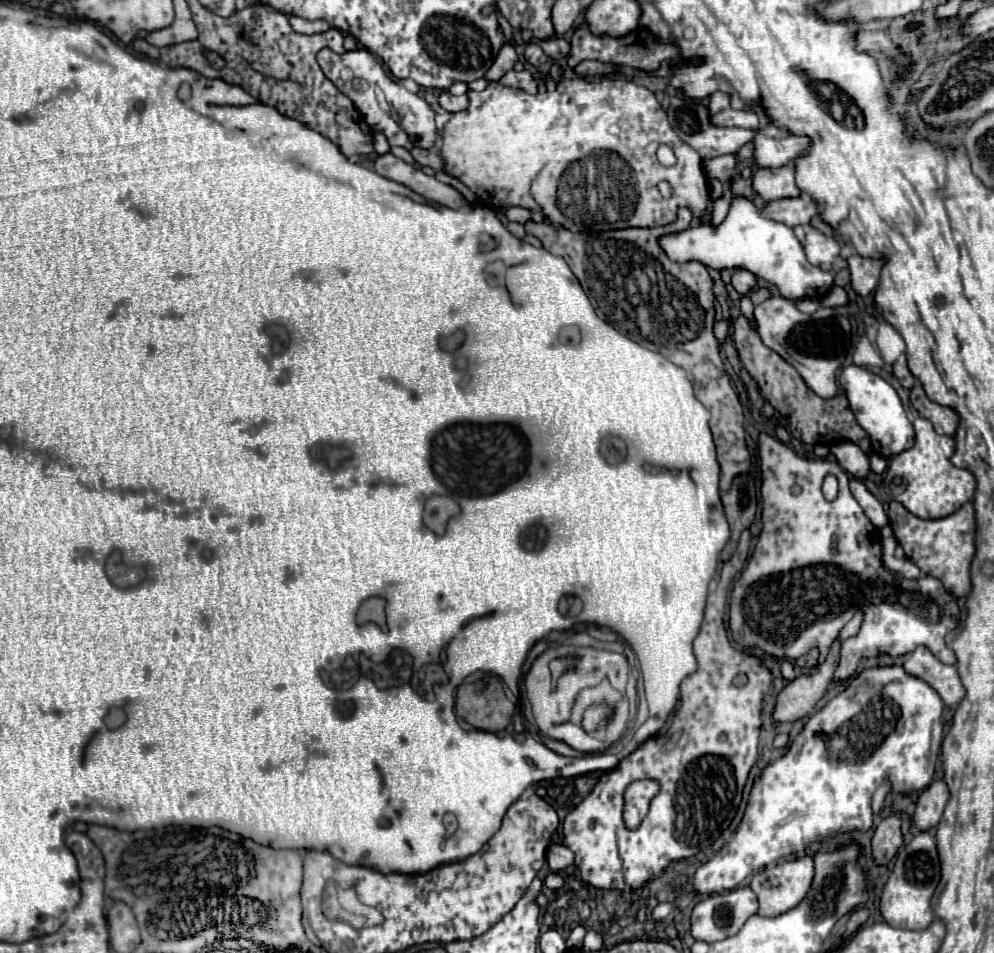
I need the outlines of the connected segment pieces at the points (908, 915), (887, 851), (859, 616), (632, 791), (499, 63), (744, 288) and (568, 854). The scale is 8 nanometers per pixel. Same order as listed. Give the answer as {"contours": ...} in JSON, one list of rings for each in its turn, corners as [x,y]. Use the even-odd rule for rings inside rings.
{"contours":[[[[931,833],[915,835],[907,845],[903,845],[895,857],[893,871],[883,887],[881,895],[881,915],[883,919],[901,929],[925,929],[933,921],[931,897],[939,883],[939,859],[937,845]]],[[[885,817],[871,839],[871,853],[875,859],[875,865],[889,865],[889,861],[895,857],[899,845],[903,843],[901,835],[901,821],[897,817]]],[[[857,611],[857,613],[855,613],[855,617],[853,617],[853,621],[849,621],[849,623],[841,629],[841,633],[839,633],[839,641],[845,641],[845,639],[853,637],[853,635],[857,633],[857,629],[861,627],[861,621],[863,621],[863,613],[861,613],[861,611]]],[[[635,781],[627,787],[623,817],[629,829],[637,827],[643,821],[649,809],[649,801],[657,795],[657,791],[659,791],[657,781]]],[[[508,42],[503,43],[501,53],[497,55],[497,61],[491,65],[489,73],[485,73],[487,81],[499,81],[507,71],[513,69],[513,65],[517,62],[517,52],[514,45]]],[[[735,269],[731,275],[731,285],[735,287],[735,291],[739,291],[741,295],[747,295],[753,287],[755,287],[757,279],[753,273],[745,271],[745,269]]],[[[553,843],[549,847],[549,853],[547,853],[547,863],[549,863],[549,867],[551,867],[553,873],[563,871],[563,869],[567,869],[573,863],[573,851],[567,849],[565,845]]]]}

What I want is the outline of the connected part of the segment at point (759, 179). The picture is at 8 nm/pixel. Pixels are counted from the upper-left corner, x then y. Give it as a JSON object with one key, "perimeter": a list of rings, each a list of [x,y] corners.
{"perimeter":[[[789,165],[777,169],[757,169],[753,173],[753,189],[765,201],[801,195],[801,191],[795,185],[795,171]]]}

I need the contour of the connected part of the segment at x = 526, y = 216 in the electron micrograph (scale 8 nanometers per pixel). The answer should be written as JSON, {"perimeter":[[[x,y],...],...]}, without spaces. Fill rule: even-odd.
{"perimeter":[[[509,207],[509,209],[505,209],[505,217],[507,217],[509,221],[527,223],[527,221],[531,219],[531,213],[529,213],[527,209],[523,209],[523,207]]]}

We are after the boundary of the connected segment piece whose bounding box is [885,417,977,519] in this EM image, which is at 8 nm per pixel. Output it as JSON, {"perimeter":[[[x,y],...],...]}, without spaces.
{"perimeter":[[[919,417],[913,421],[915,425],[915,445],[895,457],[891,457],[889,469],[885,473],[885,487],[891,497],[905,505],[913,515],[921,519],[941,519],[955,513],[963,503],[971,501],[975,495],[977,481],[971,471],[957,469],[951,463],[951,455],[955,451],[953,437],[935,433],[931,421]]]}

